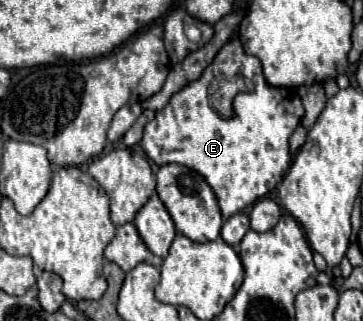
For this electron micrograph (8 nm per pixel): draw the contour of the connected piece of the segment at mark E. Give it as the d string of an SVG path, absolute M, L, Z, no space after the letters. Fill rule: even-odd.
M233 37L217 53L217 57L207 67L207 71L201 75L201 79L189 83L177 95L173 95L173 99L155 115L155 119L145 125L141 147L147 153L147 157L153 159L157 165L181 163L181 165L191 167L193 171L201 173L207 179L207 183L211 185L211 189L215 191L215 195L217 195L221 215L231 217L231 215L239 213L241 209L253 205L257 199L261 199L263 195L267 195L269 191L273 191L281 183L283 175L287 173L287 169L291 165L289 137L295 131L295 127L301 123L301 119L303 119L303 105L301 105L301 99L299 99L297 91L287 89L287 87L267 85L265 79L263 79L263 73L261 73L259 59L251 57L251 55L245 55L245 51L241 47L241 41L237 37ZM221 75L225 75L225 77L243 75L243 77L251 79L253 85L255 85L249 93L239 93L235 97L233 117L229 117L229 119L221 117L209 105L209 79L217 79Z

